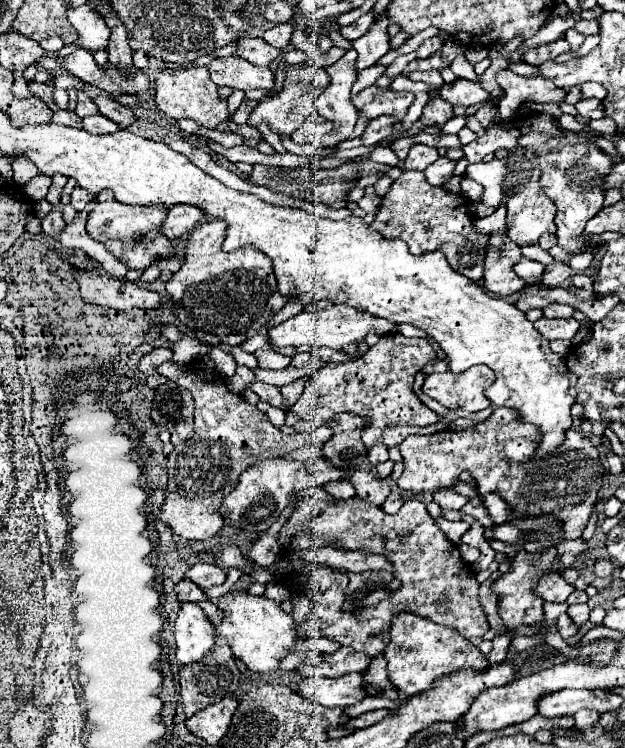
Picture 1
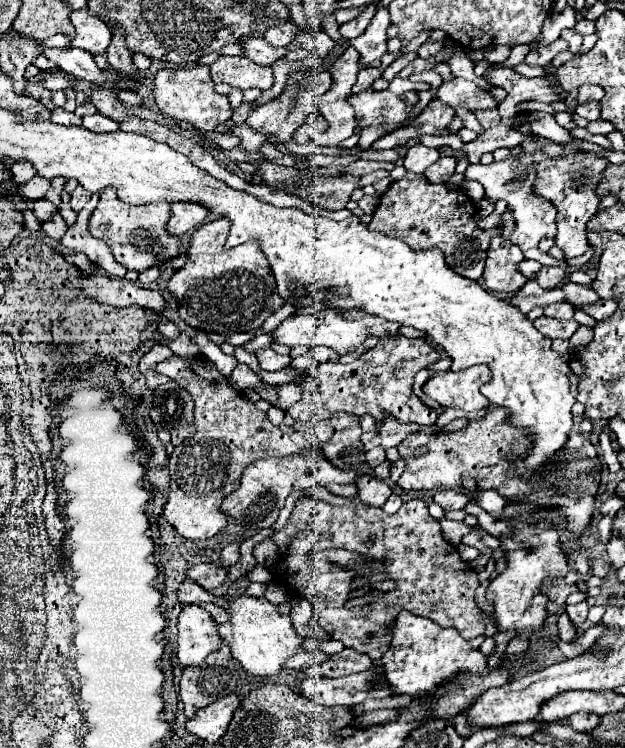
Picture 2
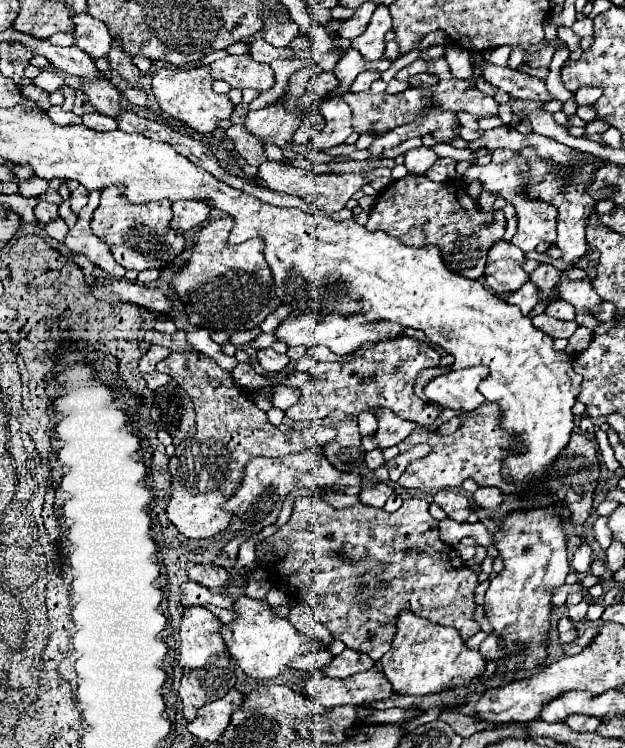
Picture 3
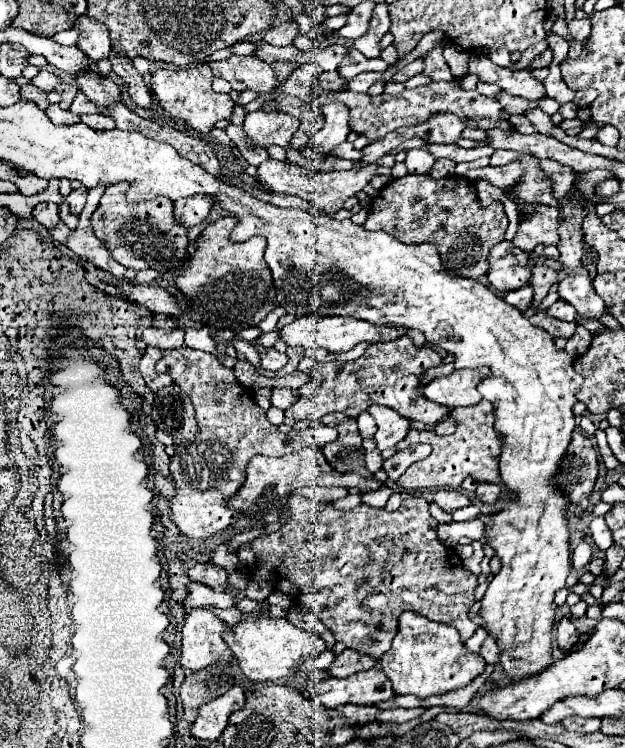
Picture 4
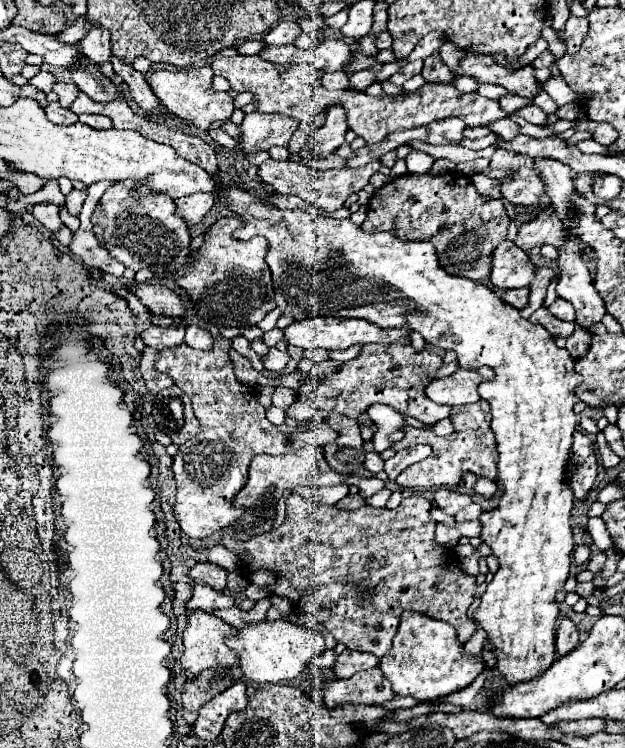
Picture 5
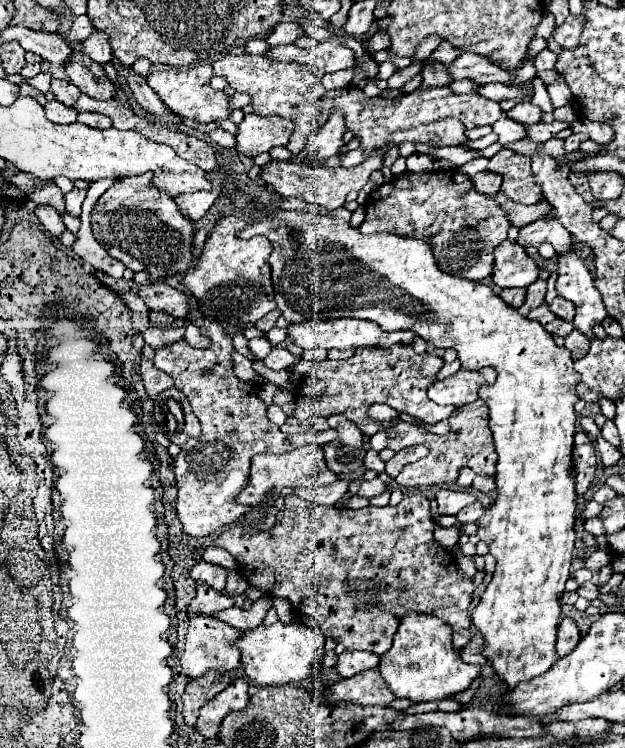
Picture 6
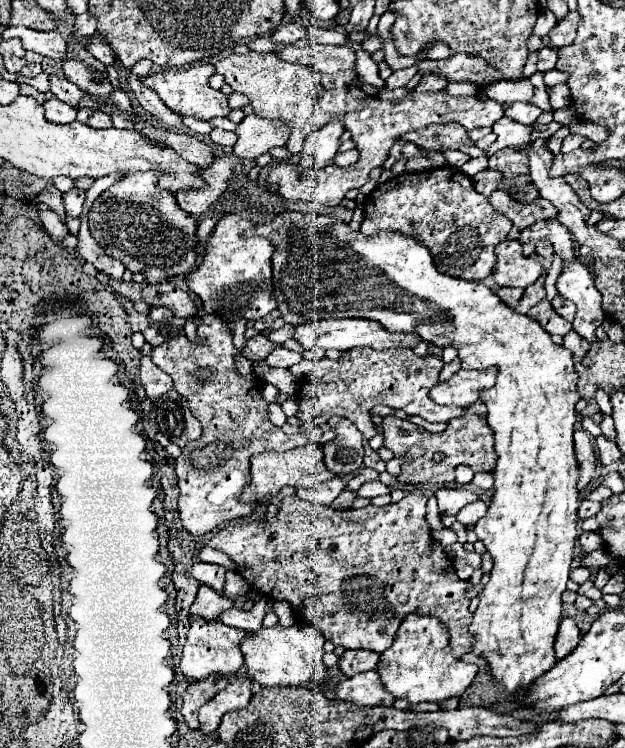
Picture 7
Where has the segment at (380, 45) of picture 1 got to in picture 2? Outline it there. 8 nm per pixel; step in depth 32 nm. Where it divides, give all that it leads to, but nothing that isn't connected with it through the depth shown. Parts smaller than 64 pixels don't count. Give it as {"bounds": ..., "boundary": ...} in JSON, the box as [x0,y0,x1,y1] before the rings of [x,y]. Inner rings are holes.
{"bounds":[350,6,392,66],"boundary":[[[380,6],[366,32],[350,42],[350,46],[360,52],[360,60],[364,66],[374,60],[380,60],[386,54],[386,30],[390,28],[390,24],[392,22],[388,16],[388,8]]]}

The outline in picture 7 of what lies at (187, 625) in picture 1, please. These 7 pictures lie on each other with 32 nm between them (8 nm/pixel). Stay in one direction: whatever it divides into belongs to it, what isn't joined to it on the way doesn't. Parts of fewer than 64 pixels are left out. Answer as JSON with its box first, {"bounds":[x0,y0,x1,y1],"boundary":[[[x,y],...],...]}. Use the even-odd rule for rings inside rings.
{"bounds":[180,618,248,682],"boundary":[[[192,618],[188,638],[186,638],[186,644],[182,650],[182,660],[180,660],[182,674],[190,682],[204,680],[212,674],[224,674],[224,676],[236,674],[244,666],[244,658],[240,652],[240,640],[244,640],[244,638],[248,638],[248,632],[244,632],[244,630],[230,628],[222,622],[204,622],[200,618]]]}

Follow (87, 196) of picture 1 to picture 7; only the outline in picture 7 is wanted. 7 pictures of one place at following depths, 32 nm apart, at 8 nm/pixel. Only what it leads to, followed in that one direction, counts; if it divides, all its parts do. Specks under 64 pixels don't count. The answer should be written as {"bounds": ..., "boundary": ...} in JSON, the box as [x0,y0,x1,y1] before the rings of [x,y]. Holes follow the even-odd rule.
{"bounds":[62,188,84,218],"boundary":[[[72,188],[68,190],[66,194],[62,194],[62,200],[64,200],[64,208],[66,208],[66,214],[68,216],[76,216],[80,218],[82,216],[82,208],[84,208],[84,190],[80,188]]]}

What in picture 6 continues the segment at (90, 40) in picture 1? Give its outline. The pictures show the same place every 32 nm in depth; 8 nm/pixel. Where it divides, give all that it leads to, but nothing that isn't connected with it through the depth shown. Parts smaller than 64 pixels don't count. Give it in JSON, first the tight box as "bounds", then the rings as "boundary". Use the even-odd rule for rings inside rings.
{"bounds":[82,32,112,64],"boundary":[[[92,32],[84,42],[82,42],[82,50],[96,62],[100,64],[108,64],[112,62],[112,50],[108,44],[108,34],[106,32]]]}

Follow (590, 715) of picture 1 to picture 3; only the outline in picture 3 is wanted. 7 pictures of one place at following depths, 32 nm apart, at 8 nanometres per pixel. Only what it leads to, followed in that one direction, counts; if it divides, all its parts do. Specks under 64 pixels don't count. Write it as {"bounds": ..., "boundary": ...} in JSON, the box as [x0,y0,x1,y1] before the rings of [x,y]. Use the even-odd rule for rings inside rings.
{"bounds":[564,716,600,732],"boundary":[[[568,716],[568,720],[564,720],[566,726],[570,726],[576,732],[596,732],[600,726],[600,720],[594,716]]]}

